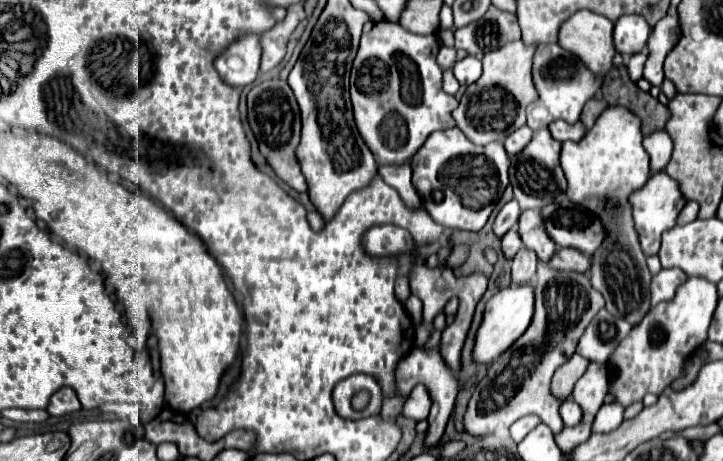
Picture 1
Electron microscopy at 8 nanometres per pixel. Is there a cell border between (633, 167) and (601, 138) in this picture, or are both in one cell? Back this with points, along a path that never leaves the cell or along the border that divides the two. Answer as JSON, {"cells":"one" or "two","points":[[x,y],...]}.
{"cells":"one","points":[[618,162]]}

